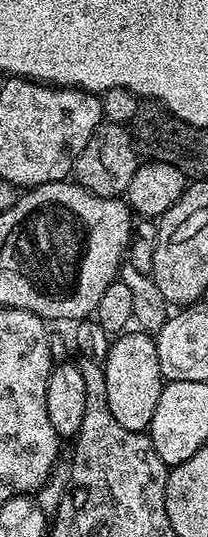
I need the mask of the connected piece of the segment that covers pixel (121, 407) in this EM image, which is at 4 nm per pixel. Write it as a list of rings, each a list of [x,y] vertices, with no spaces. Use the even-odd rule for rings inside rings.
[[[147,332],[131,333],[120,333],[107,350],[107,362],[102,363],[105,388],[109,392],[109,412],[113,412],[117,424],[121,424],[121,428],[146,431],[153,420],[165,379],[157,360],[154,337]]]

